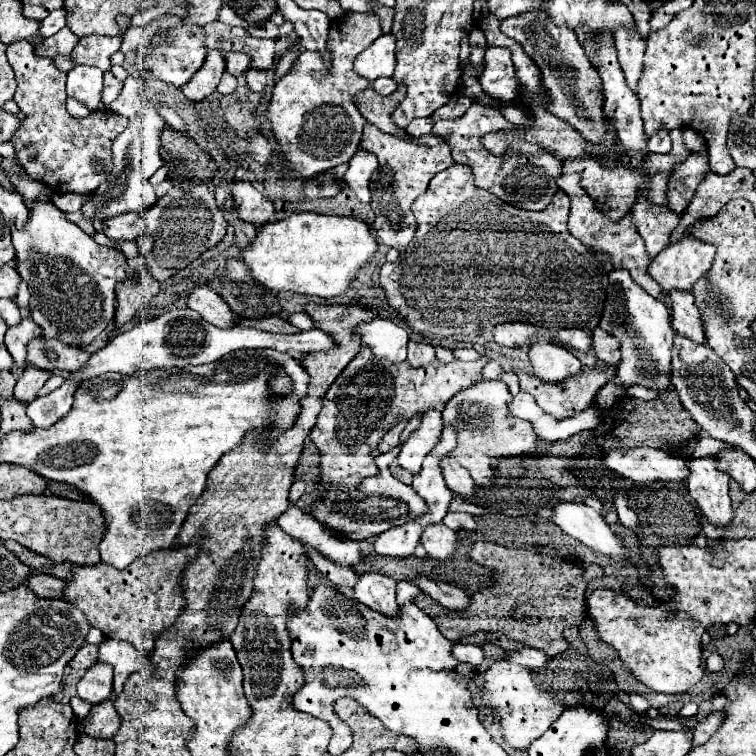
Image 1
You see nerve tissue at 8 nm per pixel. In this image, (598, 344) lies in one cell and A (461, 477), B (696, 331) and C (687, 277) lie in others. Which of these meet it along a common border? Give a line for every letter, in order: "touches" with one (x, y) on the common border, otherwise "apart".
A: apart
B: apart
C: apart

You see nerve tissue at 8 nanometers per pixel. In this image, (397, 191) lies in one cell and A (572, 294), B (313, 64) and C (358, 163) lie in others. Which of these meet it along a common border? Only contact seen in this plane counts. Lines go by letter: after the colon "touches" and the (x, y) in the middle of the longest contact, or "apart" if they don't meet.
A: touches (414, 201)
B: touches (362, 133)
C: touches (372, 172)

